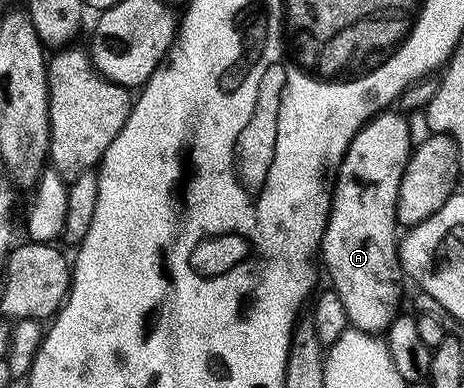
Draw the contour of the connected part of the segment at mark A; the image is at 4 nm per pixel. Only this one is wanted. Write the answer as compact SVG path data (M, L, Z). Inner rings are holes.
M384 111L372 116L351 140L351 146L347 148L333 181L331 216L327 219L327 231L322 243L325 269L331 272L330 284L337 295L341 295L341 303L345 303L348 322L362 333L376 335L387 330L400 312L399 300L403 297L403 285L399 280L405 277L401 268L401 233L397 228L397 214L399 188L403 172L407 169L407 160L411 157L413 140L406 119L395 112Z

